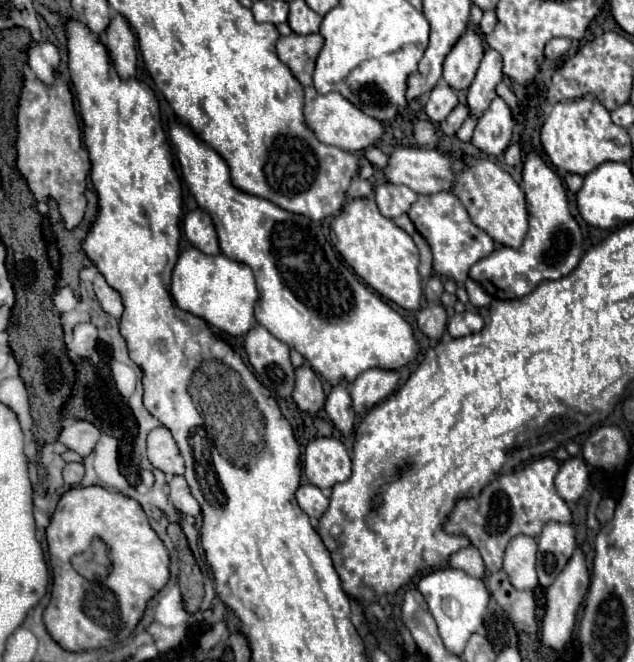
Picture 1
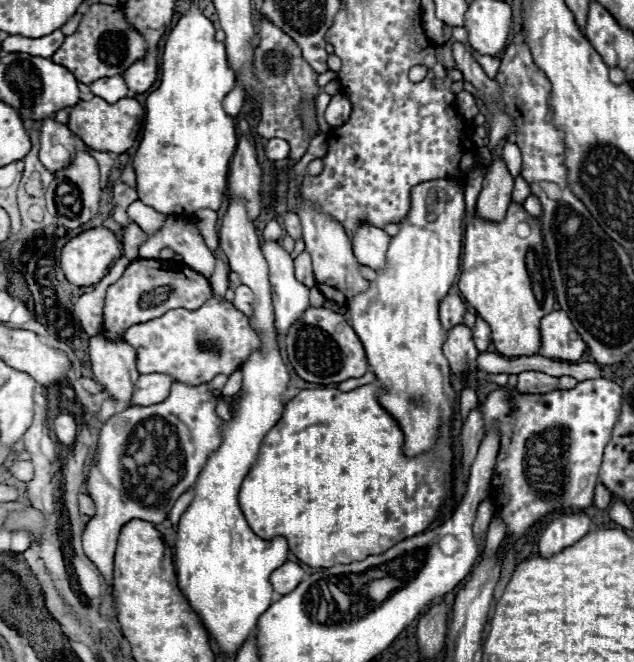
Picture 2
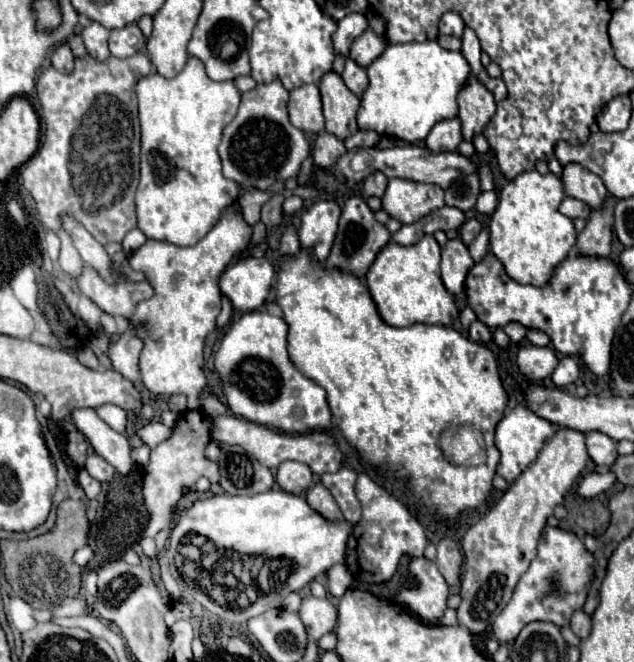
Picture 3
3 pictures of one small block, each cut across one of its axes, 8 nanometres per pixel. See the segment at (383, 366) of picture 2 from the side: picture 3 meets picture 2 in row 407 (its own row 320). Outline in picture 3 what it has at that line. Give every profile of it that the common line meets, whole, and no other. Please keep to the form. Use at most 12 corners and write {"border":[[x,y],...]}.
{"border":[[432,234],[388,242],[366,286],[388,326],[452,326]]}

